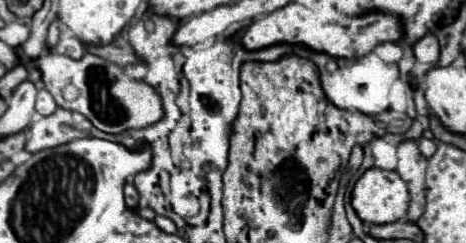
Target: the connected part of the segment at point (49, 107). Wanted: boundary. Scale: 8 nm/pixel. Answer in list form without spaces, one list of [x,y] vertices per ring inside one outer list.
[[[46,89],[38,91],[38,97],[36,97],[36,111],[42,115],[42,117],[48,117],[56,111],[56,103],[54,103],[54,97],[50,97],[50,93],[46,93]]]

